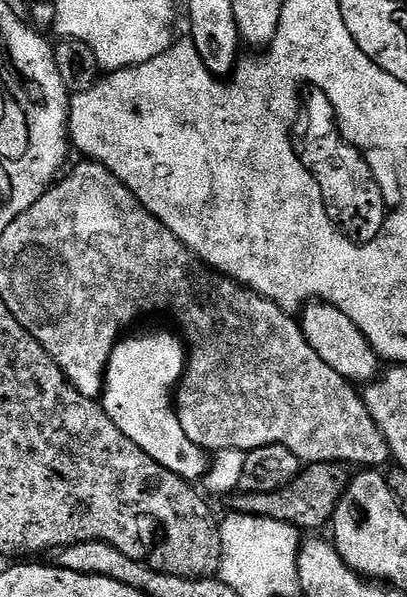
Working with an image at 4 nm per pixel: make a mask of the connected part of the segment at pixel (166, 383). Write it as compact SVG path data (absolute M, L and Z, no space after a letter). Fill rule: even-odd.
M144 333L128 338L125 336L119 340L110 353L110 362L106 364L100 404L108 419L112 419L112 423L120 431L124 431L124 435L128 435L128 439L132 439L132 443L136 443L140 451L144 451L153 461L160 463L160 467L180 475L185 481L198 483L206 476L208 453L192 443L188 435L184 435L184 427L180 427L176 405L172 400L176 386L182 379L182 370L186 368L188 356L185 344L175 337L170 333Z

